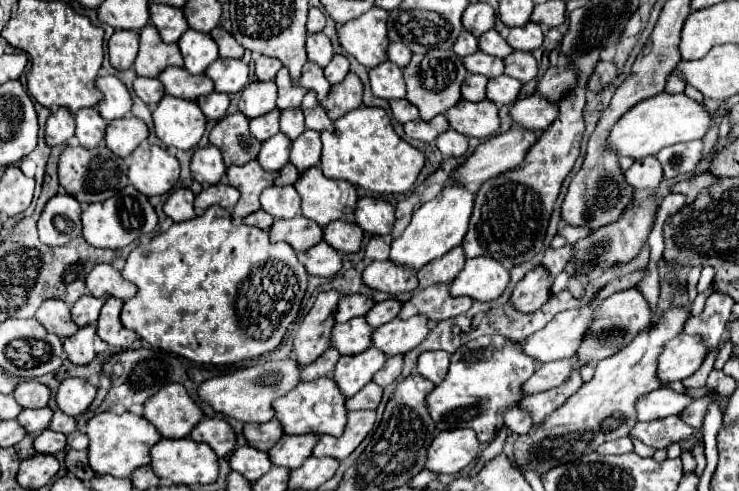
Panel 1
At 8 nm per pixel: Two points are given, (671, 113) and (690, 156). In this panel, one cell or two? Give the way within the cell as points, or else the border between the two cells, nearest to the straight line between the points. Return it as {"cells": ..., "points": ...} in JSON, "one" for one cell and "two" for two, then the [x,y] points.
{"cells":"two","points":[[655,155],[659,151],[662,151],[662,148],[674,146],[674,144],[686,143],[691,142],[692,140],[701,139]]}

